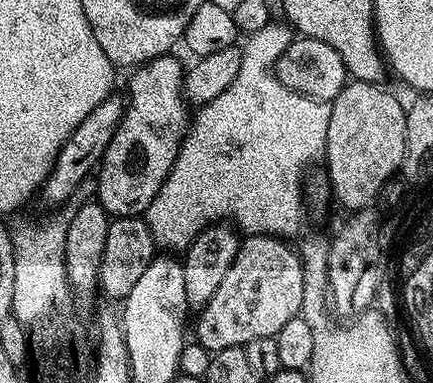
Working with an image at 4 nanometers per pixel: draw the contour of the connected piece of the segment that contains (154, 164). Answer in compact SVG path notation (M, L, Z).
M164 55L147 61L134 70L131 82L125 92L125 108L123 118L113 135L113 139L105 147L103 157L97 166L99 182L95 185L94 196L99 205L112 218L137 217L146 214L149 203L161 191L169 171L179 154L183 136L189 128L188 102L184 98L183 81L185 65L175 58L175 55Z

